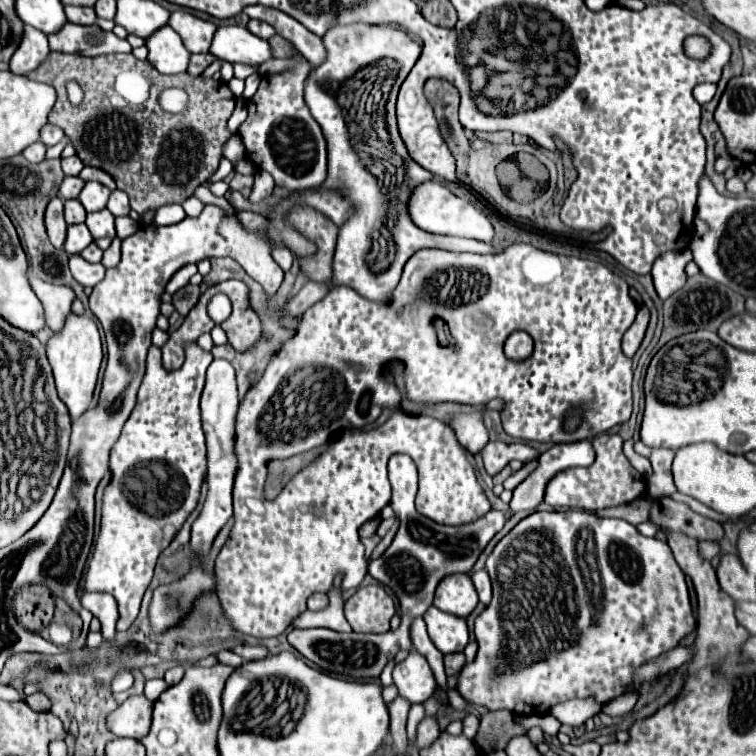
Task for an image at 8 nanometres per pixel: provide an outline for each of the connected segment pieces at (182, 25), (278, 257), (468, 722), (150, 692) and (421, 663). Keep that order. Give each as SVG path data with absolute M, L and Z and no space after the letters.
M175 11L169 17L169 27L173 27L179 37L183 39L183 45L191 51L191 53L207 53L209 51L209 43L213 39L215 33L215 25L203 19L197 19L195 15L187 13L187 11Z
M273 247L273 257L284 272L290 270L294 262L293 254L285 247Z
M469 713L469 715L463 719L463 735L469 737L469 739L473 739L475 733L477 733L477 729L479 729L479 717L475 717L475 715Z
M164 679L147 680L144 687L144 695L151 702L155 702L168 687Z
M411 651L405 661L395 665L393 683L409 703L425 703L437 687L427 659L417 651Z

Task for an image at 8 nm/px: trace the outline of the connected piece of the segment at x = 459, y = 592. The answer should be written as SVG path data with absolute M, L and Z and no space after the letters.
M461 573L445 577L439 583L439 587L435 591L435 599L433 599L433 605L437 609L463 617L463 619L473 613L477 603L479 603L479 597L477 597L471 577L461 575Z

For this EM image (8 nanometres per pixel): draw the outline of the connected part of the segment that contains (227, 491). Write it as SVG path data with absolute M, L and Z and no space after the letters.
M215 359L207 369L207 383L201 395L201 421L207 439L207 499L193 523L191 529L191 549L197 555L207 555L211 549L213 539L221 531L221 527L233 515L231 505L231 489L237 473L237 455L235 455L235 415L239 409L237 397L237 383L235 383L235 369L225 359Z

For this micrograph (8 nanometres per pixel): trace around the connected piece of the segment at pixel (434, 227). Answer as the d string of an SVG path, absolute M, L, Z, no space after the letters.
M427 181L427 183L417 185L409 197L409 215L411 215L411 221L427 233L469 237L469 239L485 241L485 243L493 239L493 227L489 219L485 217L485 213L475 209L469 201L455 197L443 183Z

